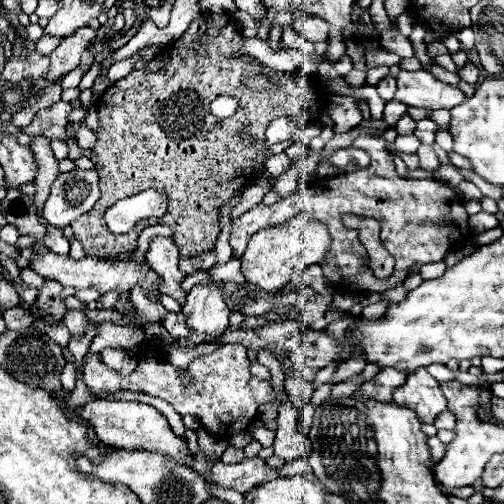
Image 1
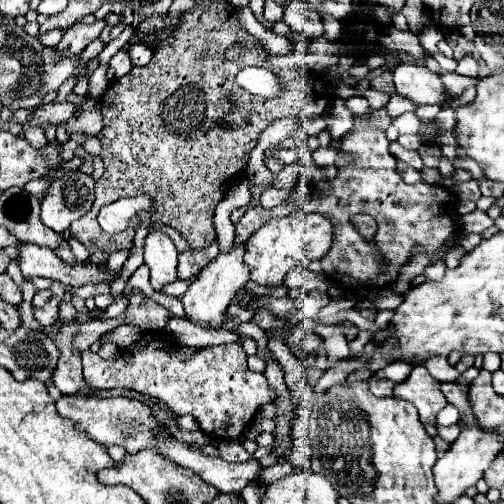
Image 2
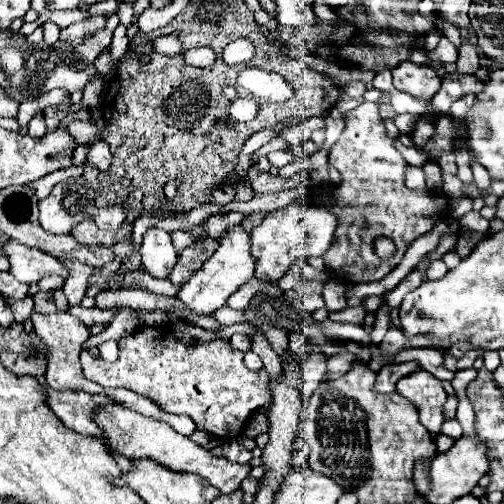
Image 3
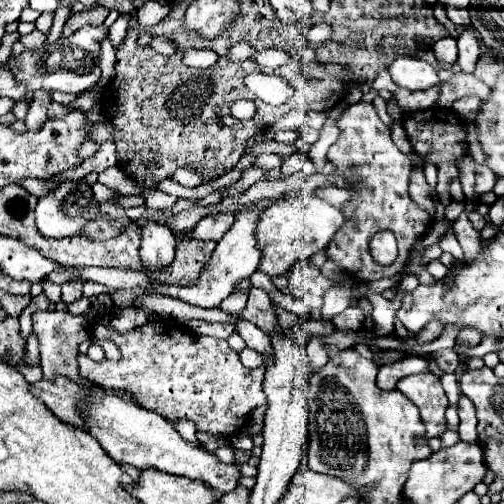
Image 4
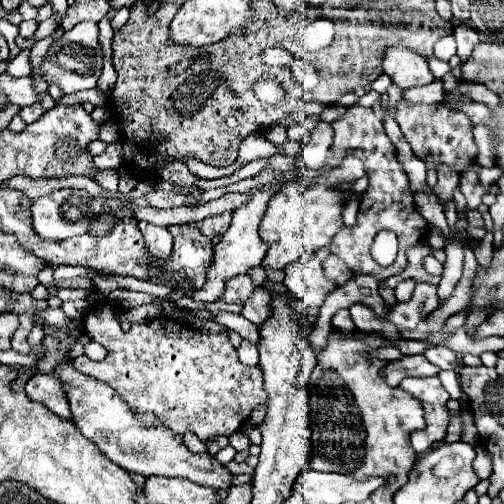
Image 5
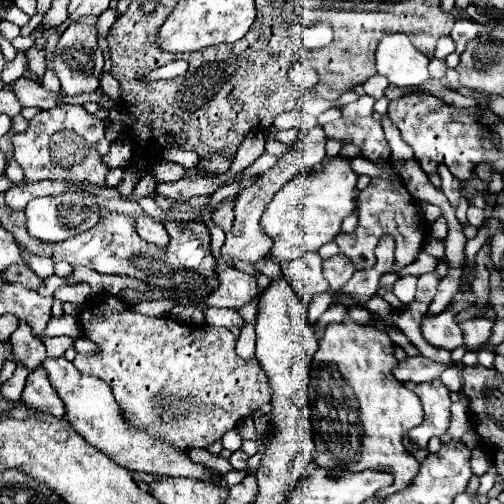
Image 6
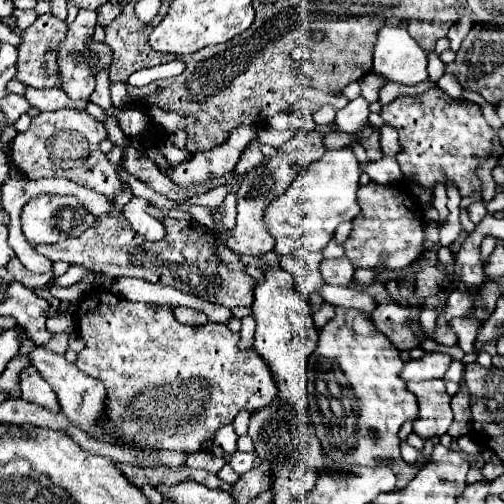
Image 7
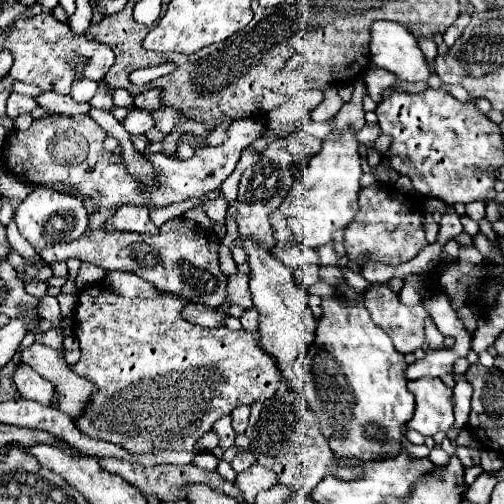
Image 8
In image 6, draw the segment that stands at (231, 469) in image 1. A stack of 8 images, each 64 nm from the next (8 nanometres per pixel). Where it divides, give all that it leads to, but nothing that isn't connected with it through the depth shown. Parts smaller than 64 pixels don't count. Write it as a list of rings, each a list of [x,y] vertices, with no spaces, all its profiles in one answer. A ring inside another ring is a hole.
[[[64,356],[60,358],[46,358],[42,362],[42,368],[48,372],[52,386],[60,394],[64,406],[66,406],[66,420],[72,424],[72,428],[94,448],[110,456],[118,466],[132,470],[132,472],[146,472],[156,476],[178,476],[178,478],[192,478],[198,482],[216,482],[222,480],[222,474],[214,472],[212,468],[204,464],[196,464],[190,460],[186,450],[176,448],[172,442],[164,442],[148,432],[134,430],[122,416],[122,408],[118,406],[112,388],[94,376],[86,376],[76,370],[72,362],[68,362]]]

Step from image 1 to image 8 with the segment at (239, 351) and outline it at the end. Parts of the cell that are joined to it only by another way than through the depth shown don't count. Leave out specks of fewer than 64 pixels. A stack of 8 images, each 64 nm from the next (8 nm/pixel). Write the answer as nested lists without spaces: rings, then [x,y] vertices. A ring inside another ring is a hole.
[[[92,286],[80,292],[78,298],[78,308],[74,314],[74,332],[80,340],[80,360],[72,366],[74,372],[80,372],[80,376],[88,376],[90,380],[96,382],[96,386],[100,388],[100,392],[96,392],[96,400],[92,400],[92,408],[88,408],[88,412],[76,420],[76,426],[88,434],[90,438],[100,438],[100,440],[108,440],[114,442],[122,448],[126,448],[132,454],[142,454],[142,452],[154,452],[154,450],[188,450],[192,452],[194,448],[190,448],[190,444],[196,444],[206,432],[212,430],[214,422],[226,414],[232,414],[232,410],[240,404],[254,404],[254,402],[266,402],[268,398],[272,398],[280,386],[280,370],[276,368],[274,360],[258,346],[258,332],[244,332],[244,330],[228,330],[226,326],[220,328],[202,328],[196,324],[190,324],[186,320],[180,318],[180,310],[184,308],[184,302],[172,294],[164,294],[160,298],[154,300],[142,300],[142,298],[124,298],[118,296],[116,292],[112,292],[110,288],[104,286]]]

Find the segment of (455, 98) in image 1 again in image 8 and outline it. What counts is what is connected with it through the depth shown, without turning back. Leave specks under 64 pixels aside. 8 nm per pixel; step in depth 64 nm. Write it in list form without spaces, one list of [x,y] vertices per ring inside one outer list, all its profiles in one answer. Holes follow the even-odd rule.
[[[376,20],[370,34],[370,62],[376,68],[388,70],[404,82],[420,82],[430,78],[426,58],[416,38],[402,24]]]

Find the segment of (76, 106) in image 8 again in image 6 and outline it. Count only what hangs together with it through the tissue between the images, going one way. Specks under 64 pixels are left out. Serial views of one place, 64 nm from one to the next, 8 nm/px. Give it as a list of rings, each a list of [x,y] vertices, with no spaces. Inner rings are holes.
[[[18,78],[12,84],[12,92],[14,96],[18,98],[18,102],[22,106],[36,106],[36,108],[42,108],[42,110],[48,110],[48,108],[54,108],[60,104],[60,94],[52,94],[48,92],[44,86],[32,82],[32,80],[26,80],[26,78]]]

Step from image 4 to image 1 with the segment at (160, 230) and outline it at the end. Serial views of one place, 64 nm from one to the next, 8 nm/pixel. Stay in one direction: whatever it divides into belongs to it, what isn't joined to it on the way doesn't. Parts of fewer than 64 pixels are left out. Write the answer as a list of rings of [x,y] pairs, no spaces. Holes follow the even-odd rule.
[[[154,238],[150,244],[150,250],[146,252],[146,260],[152,266],[152,270],[162,278],[164,294],[172,296],[174,300],[184,306],[186,292],[180,288],[180,282],[186,278],[178,268],[178,248],[170,238]]]

